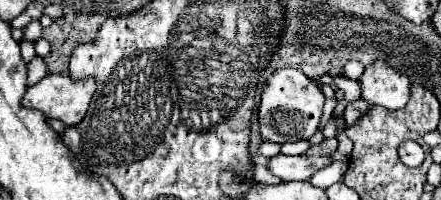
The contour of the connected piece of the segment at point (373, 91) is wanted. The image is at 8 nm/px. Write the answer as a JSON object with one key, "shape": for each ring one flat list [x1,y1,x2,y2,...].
{"shape":[[371,63,361,77,361,99,387,109,401,109,409,101,409,79,387,63]]}

